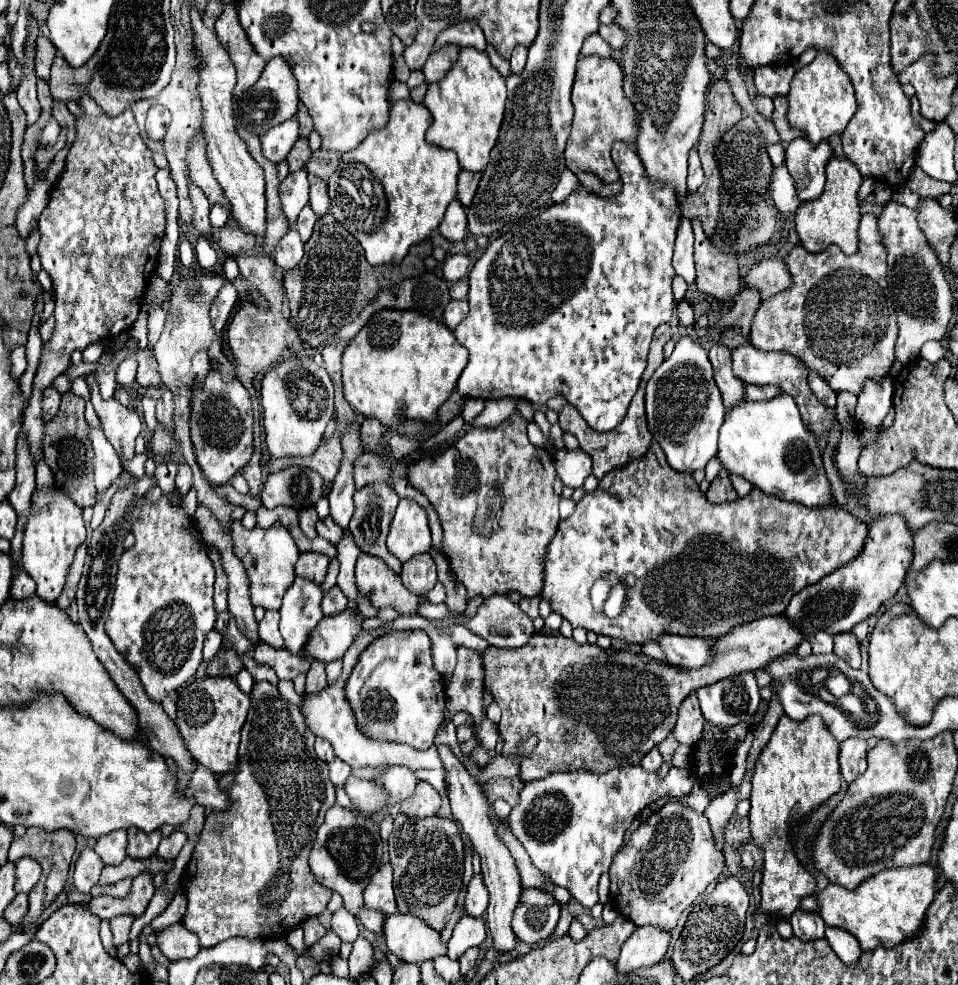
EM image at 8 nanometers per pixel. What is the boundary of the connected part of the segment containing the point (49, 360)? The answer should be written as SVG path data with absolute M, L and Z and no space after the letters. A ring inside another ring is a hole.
M82 98L80 106L84 116L78 118L78 136L66 156L66 168L60 174L54 190L50 194L50 202L44 208L38 228L42 232L42 240L38 246L38 254L42 260L42 268L50 274L54 282L54 298L56 298L56 328L52 338L42 346L40 364L36 368L32 396L24 410L24 438L30 448L32 464L44 456L42 438L44 438L44 420L42 420L42 396L48 386L68 370L70 354L74 350L84 350L86 346L98 340L116 338L122 330L128 330L138 312L140 300L146 290L146 282L156 272L160 244L166 236L166 212L164 200L158 192L154 174L156 164L152 160L152 150L140 138L134 114L126 108L120 116L110 118L104 116L102 108L94 104L92 98Z

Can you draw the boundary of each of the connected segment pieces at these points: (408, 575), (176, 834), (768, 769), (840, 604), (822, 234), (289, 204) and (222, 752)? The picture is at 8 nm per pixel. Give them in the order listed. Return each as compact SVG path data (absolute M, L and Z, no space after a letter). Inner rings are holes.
M418 554L402 564L400 578L410 592L422 596L436 584L436 564L428 554Z
M174 830L168 838L162 838L162 842L160 842L160 848L158 848L158 856L160 858L166 858L166 860L170 860L170 858L176 858L178 856L178 852L180 852L180 848L186 844L186 832L182 832L182 830Z
M782 714L770 742L756 762L750 794L750 830L754 842L764 852L762 900L758 910L766 916L788 920L794 910L798 910L800 900L814 894L816 882L796 860L788 834L792 834L792 828L800 822L800 814L808 814L840 790L838 752L840 744L828 732L820 716L808 716L808 720L796 722Z
M882 516L872 520L868 526L868 536L860 556L848 564L836 568L832 574L824 576L820 582L804 588L792 598L784 616L796 622L804 636L814 636L818 630L828 634L840 634L852 630L858 622L872 616L882 602L890 600L904 582L904 576L912 564L914 544L908 522L902 516Z
M830 158L826 164L826 186L820 198L812 202L802 202L796 210L796 232L800 236L802 246L808 252L824 252L830 244L842 248L842 252L856 252L856 232L860 222L860 206L856 200L856 192L862 184L862 176L858 168L848 158Z
M306 170L294 172L290 176L286 176L280 182L278 188L280 194L280 204L284 210L284 216L288 220L288 224L292 226L300 214L300 210L308 204L308 180L306 180Z
M202 678L194 680L192 684L186 684L180 688L178 696L178 730L196 758L198 764L210 768L214 774L226 774L226 772L236 772L236 760L238 760L238 744L240 744L240 730L246 722L246 714L250 708L250 698L238 688L238 684L232 678Z

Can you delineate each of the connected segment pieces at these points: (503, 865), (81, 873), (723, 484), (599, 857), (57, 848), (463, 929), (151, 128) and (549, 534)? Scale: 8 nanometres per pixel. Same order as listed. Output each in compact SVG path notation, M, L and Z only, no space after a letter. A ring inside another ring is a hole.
M448 744L438 746L438 756L440 756L444 770L446 770L446 786L448 786L448 800L450 800L452 816L460 824L462 832L472 840L472 846L482 860L482 878L484 878L484 884L486 884L488 894L490 894L490 904L486 908L486 920L490 924L494 946L500 952L510 952L516 946L516 936L512 932L510 922L512 922L514 908L516 908L520 894L522 894L522 882L520 882L520 872L518 872L516 860L510 854L510 850L506 848L506 844L496 836L492 818L488 816L490 806L482 794L482 788L476 786L478 782L472 780L472 776L468 774L464 764L454 756L454 752Z
M84 848L76 860L74 886L80 892L90 892L90 888L98 882L102 868L104 868L102 858L92 848Z
M720 470L720 474L712 480L708 492L706 492L706 498L712 502L712 504L724 504L724 502L732 502L738 498L736 490L732 488L732 482L730 482L730 476L728 476L728 470Z
M642 766L614 768L606 774L594 774L586 770L552 772L542 780L524 784L524 792L520 792L520 804L511 810L507 822L512 834L530 854L536 868L550 876L554 884L566 888L582 906L592 908L598 902L598 880L602 872L610 868L614 854L620 850L626 828L640 816L646 806L650 806L662 794L672 794L676 798L686 796L694 780L696 776L686 768L670 768L662 782L658 782L656 772L646 772Z
M28 828L26 834L22 838L14 838L12 846L10 846L10 852L8 856L30 856L34 858L40 866L42 866L42 876L40 876L40 882L36 884L36 888L32 888L32 892L28 892L28 912L22 920L22 924L18 928L12 926L14 932L22 932L30 926L34 926L40 918L40 914L56 900L56 896L62 892L64 884L66 884L66 878L68 878L68 868L72 864L72 856L74 856L74 848L76 848L76 840L74 840L74 834L66 828L60 828L60 830L54 830L54 832L48 832L44 828Z
M464 916L456 926L454 926L454 934L448 940L448 952L446 956L450 960L458 960L460 954L464 954L468 948L472 946L480 946L482 940L486 938L486 928L484 928L484 920L476 920L472 916Z
M156 104L156 106L152 106L148 110L148 118L146 118L146 134L148 134L148 138L162 140L164 134L166 134L168 124L170 124L170 112L164 106Z
M516 410L500 426L472 428L436 458L424 458L424 460L408 464L408 482L430 500L430 504L434 506L442 522L442 530L444 530L442 552L450 562L452 574L466 588L468 600L474 596L490 598L492 594L508 594L508 592L520 592L526 598L534 598L534 596L540 596L540 590L544 584L544 556L546 556L546 548L550 540L554 538L558 530L558 522L560 522L558 500L560 498L552 490L552 484L556 478L552 454L540 446L534 446L528 440L526 424L528 420L522 418L522 414ZM486 482L498 484L500 492L506 498L504 512L510 510L510 514L514 514L514 524L500 524L500 528L492 532L490 536L478 534L472 528L478 488Z

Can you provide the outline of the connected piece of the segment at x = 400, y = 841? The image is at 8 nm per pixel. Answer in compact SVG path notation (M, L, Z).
M398 814L390 834L390 864L394 868L396 902L402 914L422 918L430 928L444 930L458 900L464 872L464 842L454 820L448 818L408 818Z

